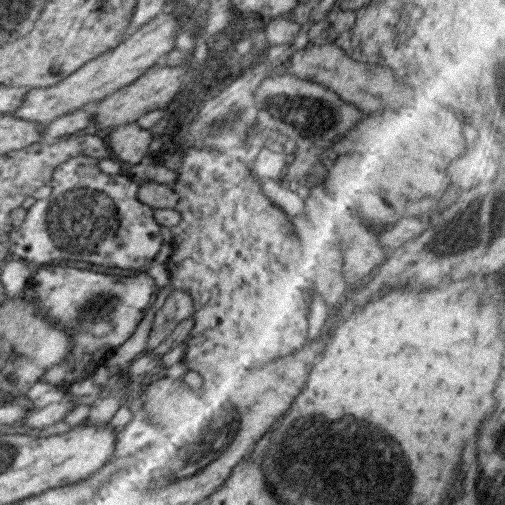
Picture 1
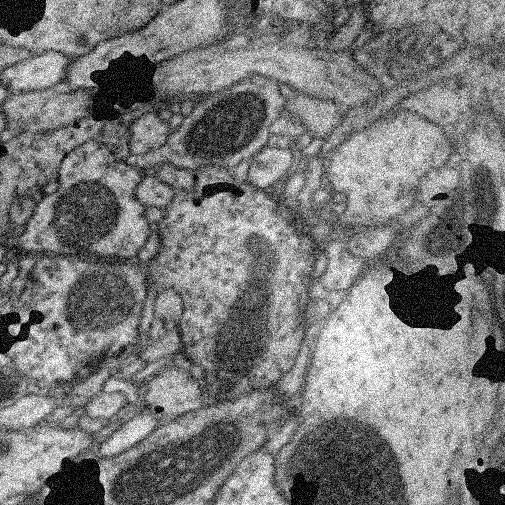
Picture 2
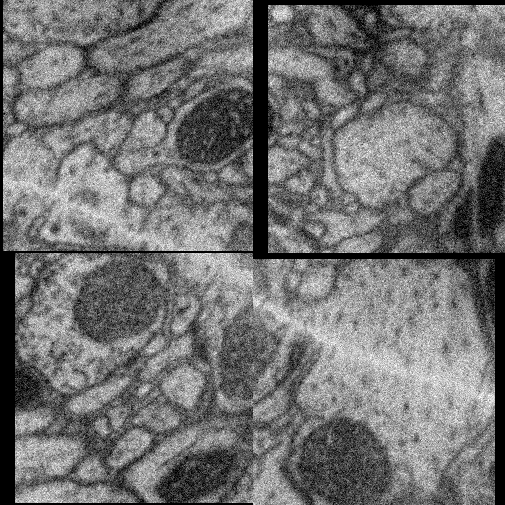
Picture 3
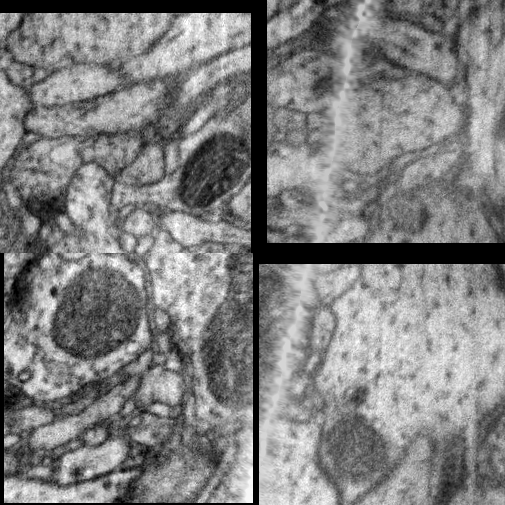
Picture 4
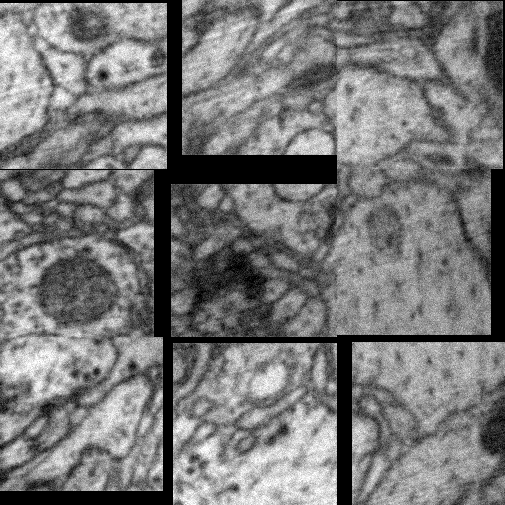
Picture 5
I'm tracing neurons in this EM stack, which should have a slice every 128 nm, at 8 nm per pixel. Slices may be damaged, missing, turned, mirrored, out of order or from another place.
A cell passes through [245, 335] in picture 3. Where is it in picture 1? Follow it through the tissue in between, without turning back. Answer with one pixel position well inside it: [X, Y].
[240, 263]

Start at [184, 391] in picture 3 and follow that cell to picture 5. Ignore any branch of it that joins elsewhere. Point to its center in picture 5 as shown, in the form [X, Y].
[138, 351]

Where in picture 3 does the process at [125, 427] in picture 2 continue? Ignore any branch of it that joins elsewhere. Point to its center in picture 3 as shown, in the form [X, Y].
[137, 443]

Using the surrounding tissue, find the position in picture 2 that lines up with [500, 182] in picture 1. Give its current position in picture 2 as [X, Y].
[482, 191]

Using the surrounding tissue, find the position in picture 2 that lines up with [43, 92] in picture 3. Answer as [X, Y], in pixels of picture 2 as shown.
[48, 97]

